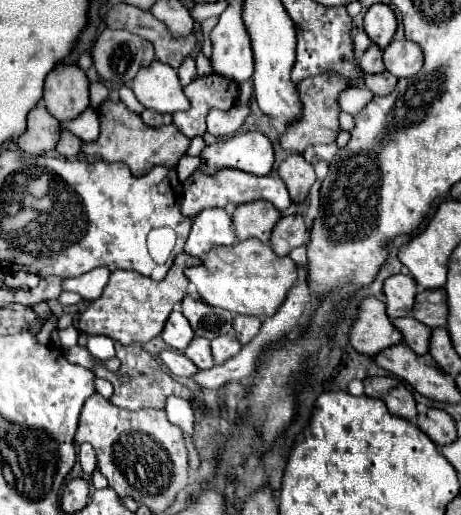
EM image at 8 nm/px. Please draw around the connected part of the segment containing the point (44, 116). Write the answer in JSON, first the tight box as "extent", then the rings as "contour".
{"extent":[19,102,59,154],"contour":[[[39,102],[27,116],[27,130],[19,136],[19,148],[29,154],[43,154],[55,148],[59,138],[59,120],[55,120],[43,102]]]}

